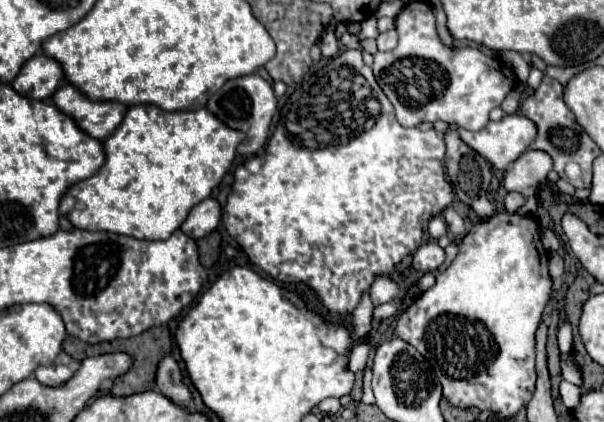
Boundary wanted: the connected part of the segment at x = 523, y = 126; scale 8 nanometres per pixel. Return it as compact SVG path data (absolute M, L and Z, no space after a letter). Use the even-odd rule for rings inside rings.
M507 114L499 122L489 122L483 130L459 130L465 144L477 150L485 160L495 168L507 170L531 144L537 136L537 126L527 116Z

